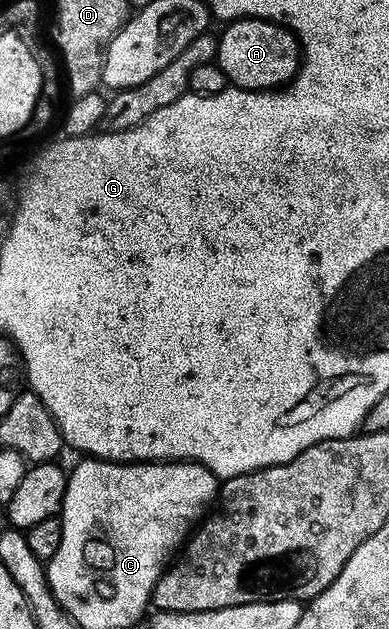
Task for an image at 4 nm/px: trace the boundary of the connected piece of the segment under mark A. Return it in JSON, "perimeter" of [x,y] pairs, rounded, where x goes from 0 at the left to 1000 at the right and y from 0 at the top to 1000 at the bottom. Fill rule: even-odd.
{"perimeter":[[[640,25],[620,32],[591,33],[573,52],[560,52],[563,86],[558,99],[568,111],[578,111],[586,129],[602,138],[627,140],[643,146],[684,146],[725,140],[748,132],[758,116],[769,113],[774,78],[769,64],[756,51],[735,38],[710,38],[702,32],[663,32],[656,25]]]}

